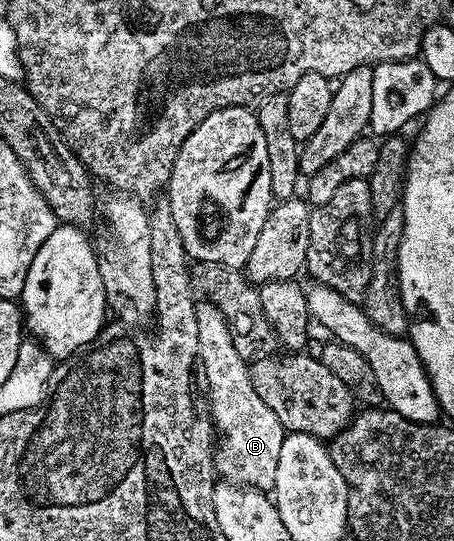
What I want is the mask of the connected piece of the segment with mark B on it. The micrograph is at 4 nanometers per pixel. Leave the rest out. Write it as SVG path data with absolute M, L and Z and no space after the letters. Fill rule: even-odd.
M209 300L199 301L197 307L200 360L204 364L206 393L210 399L210 417L214 420L217 434L214 469L223 479L263 492L273 491L276 480L276 464L280 464L280 448L284 444L288 432L282 427L280 420L276 420L276 412L272 412L272 408L268 408L268 404L264 404L264 400L260 400L259 393L252 386L247 359L240 356L222 313Z

